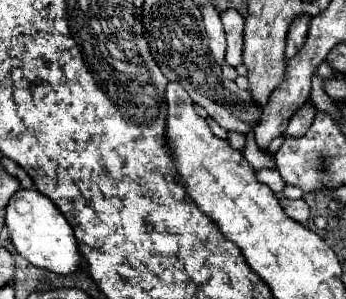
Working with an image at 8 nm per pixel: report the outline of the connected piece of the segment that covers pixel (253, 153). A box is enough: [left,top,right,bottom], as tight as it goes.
[245,135,273,169]

